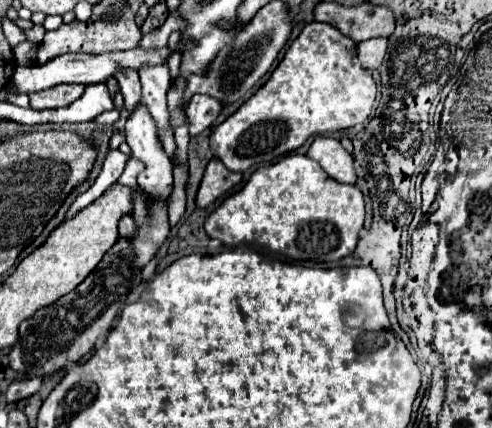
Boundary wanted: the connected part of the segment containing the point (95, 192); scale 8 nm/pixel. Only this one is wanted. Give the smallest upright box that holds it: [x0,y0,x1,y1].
[66,150,130,218]

